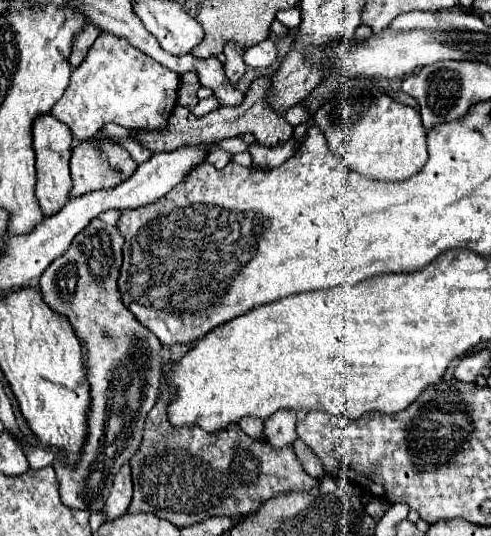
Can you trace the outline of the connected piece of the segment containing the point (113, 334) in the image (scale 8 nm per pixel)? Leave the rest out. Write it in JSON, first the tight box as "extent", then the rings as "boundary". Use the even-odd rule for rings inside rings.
{"extent":[40,218,162,512],"boundary":[[[94,218],[40,278],[44,300],[52,310],[68,316],[76,336],[88,350],[86,376],[90,382],[92,406],[84,452],[76,468],[66,468],[60,458],[54,462],[62,502],[68,508],[88,512],[98,512],[104,506],[116,472],[140,446],[144,420],[158,400],[162,380],[162,344],[120,302],[116,280],[122,264],[122,244],[124,238],[116,226],[108,226]]]}

